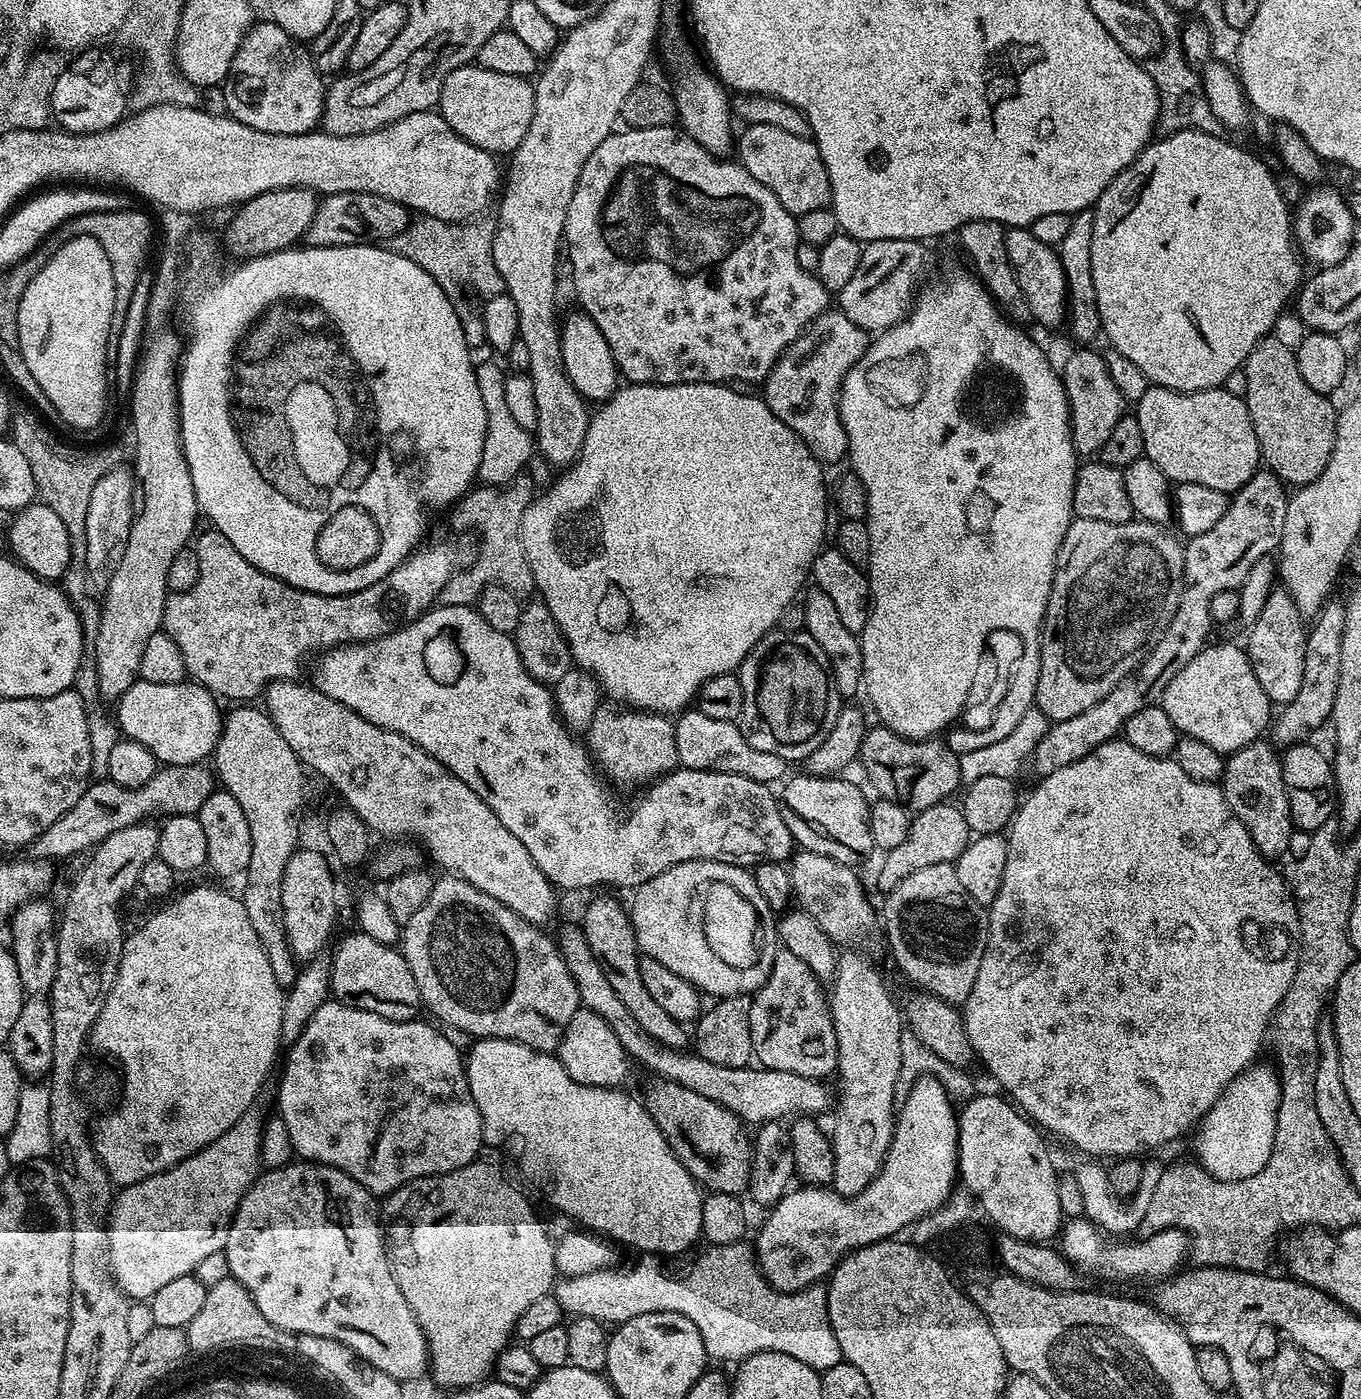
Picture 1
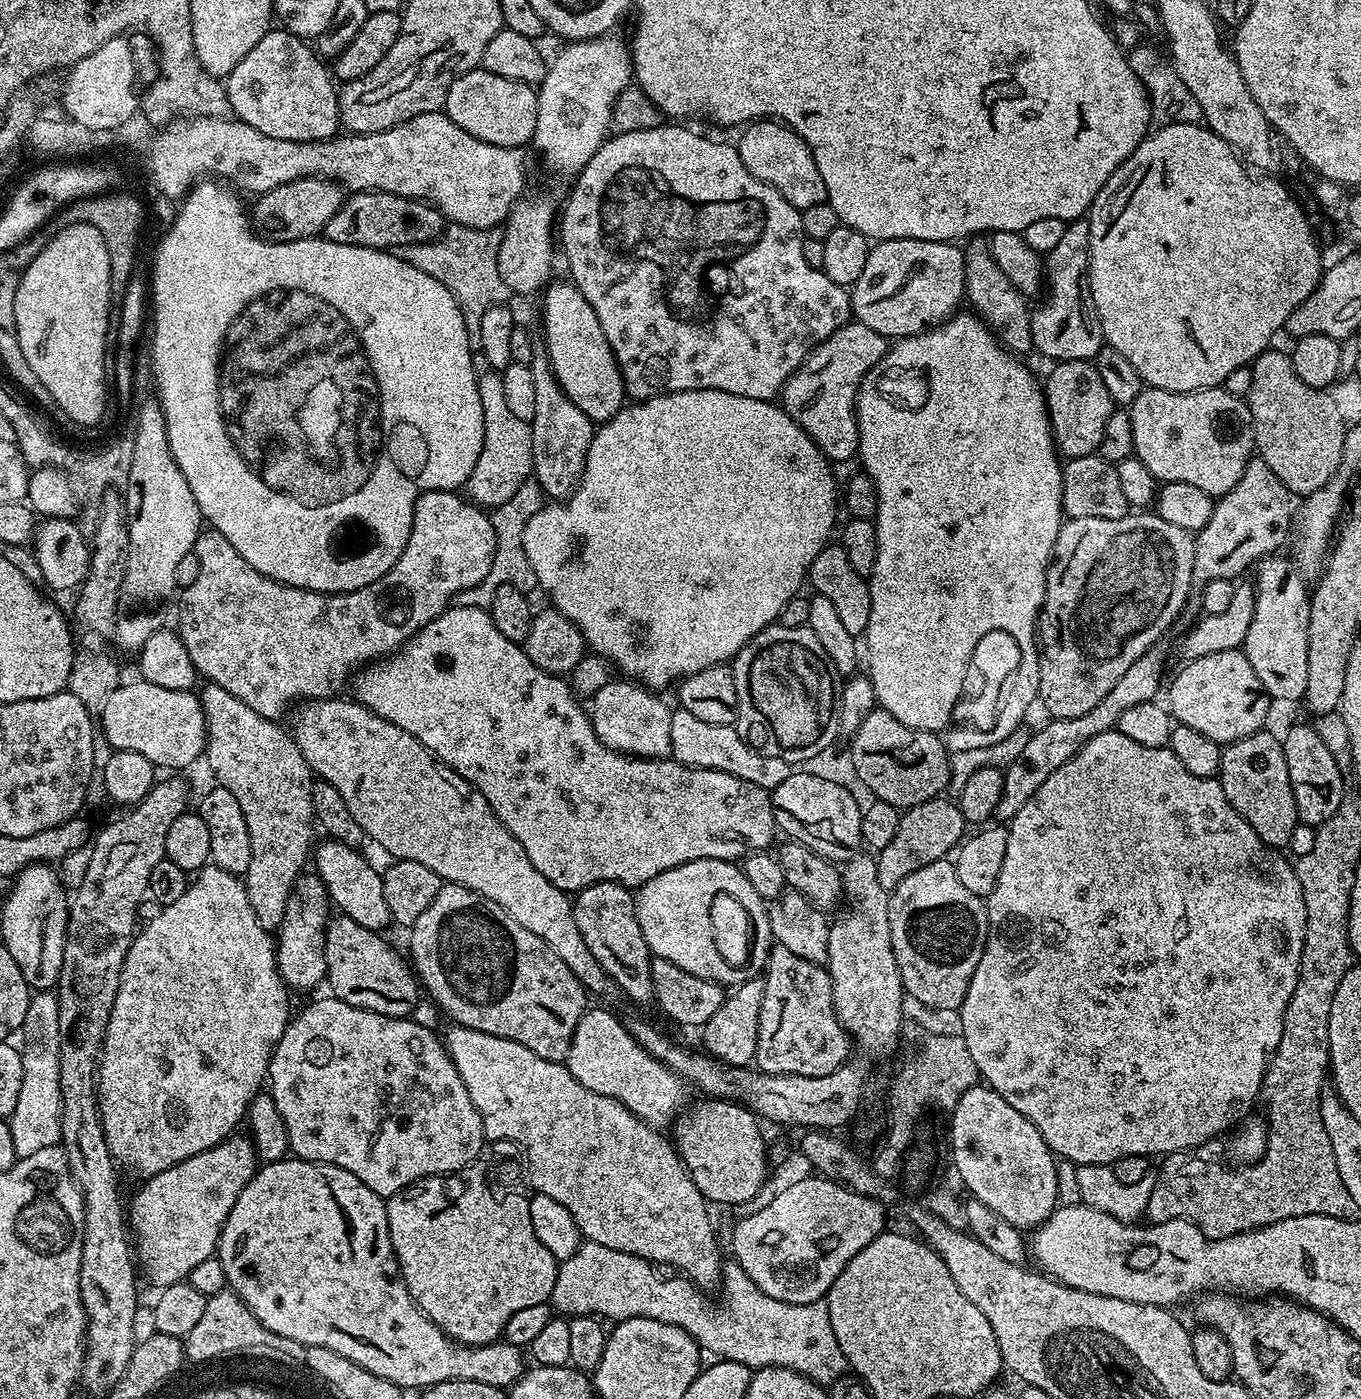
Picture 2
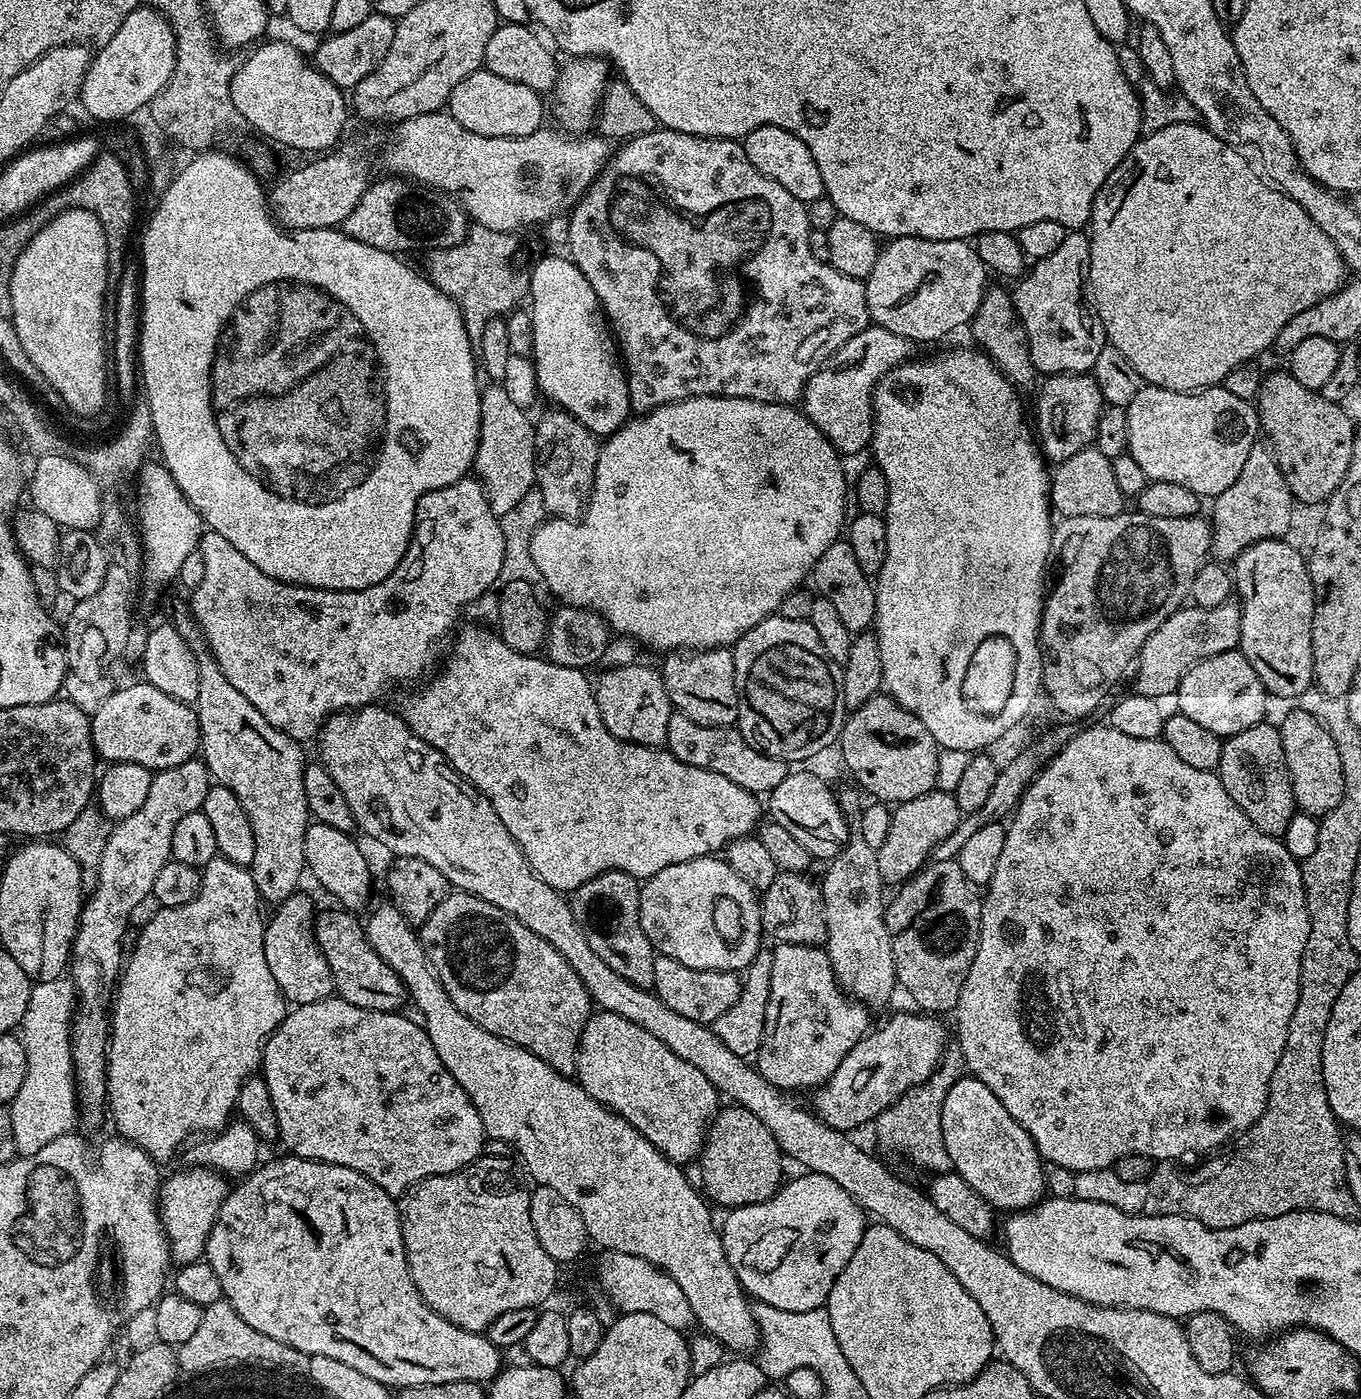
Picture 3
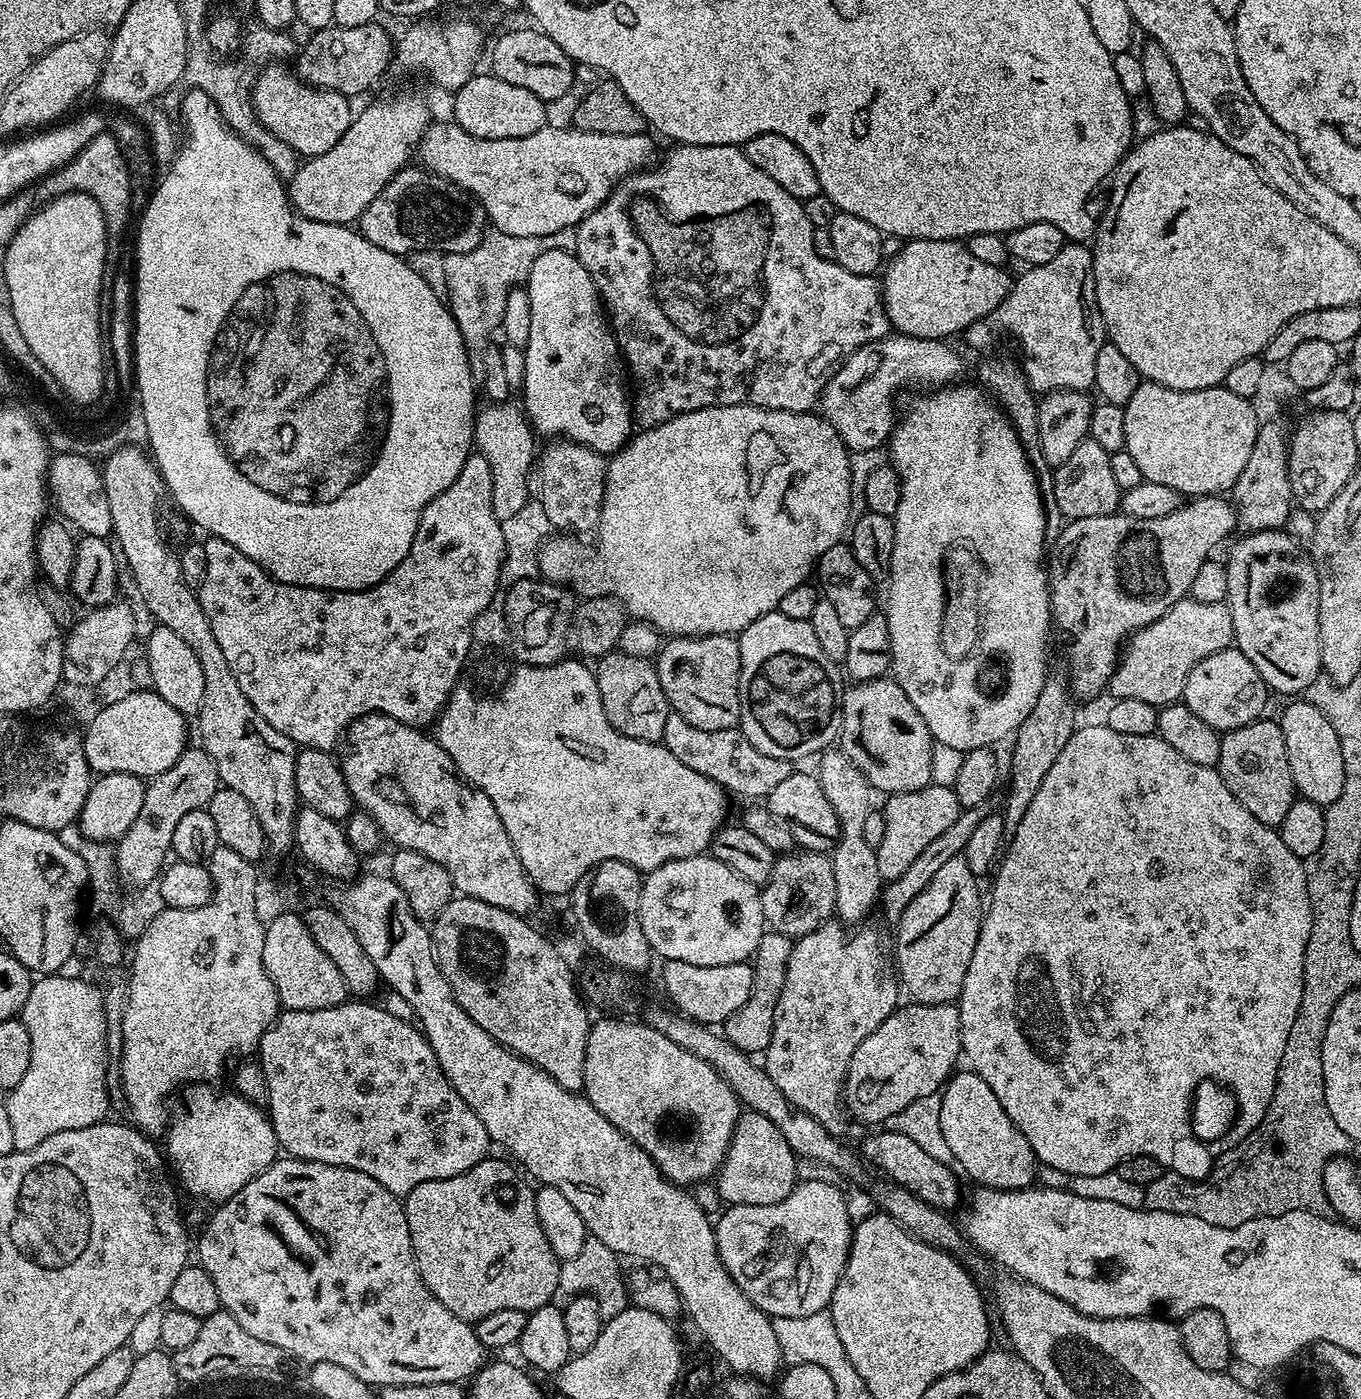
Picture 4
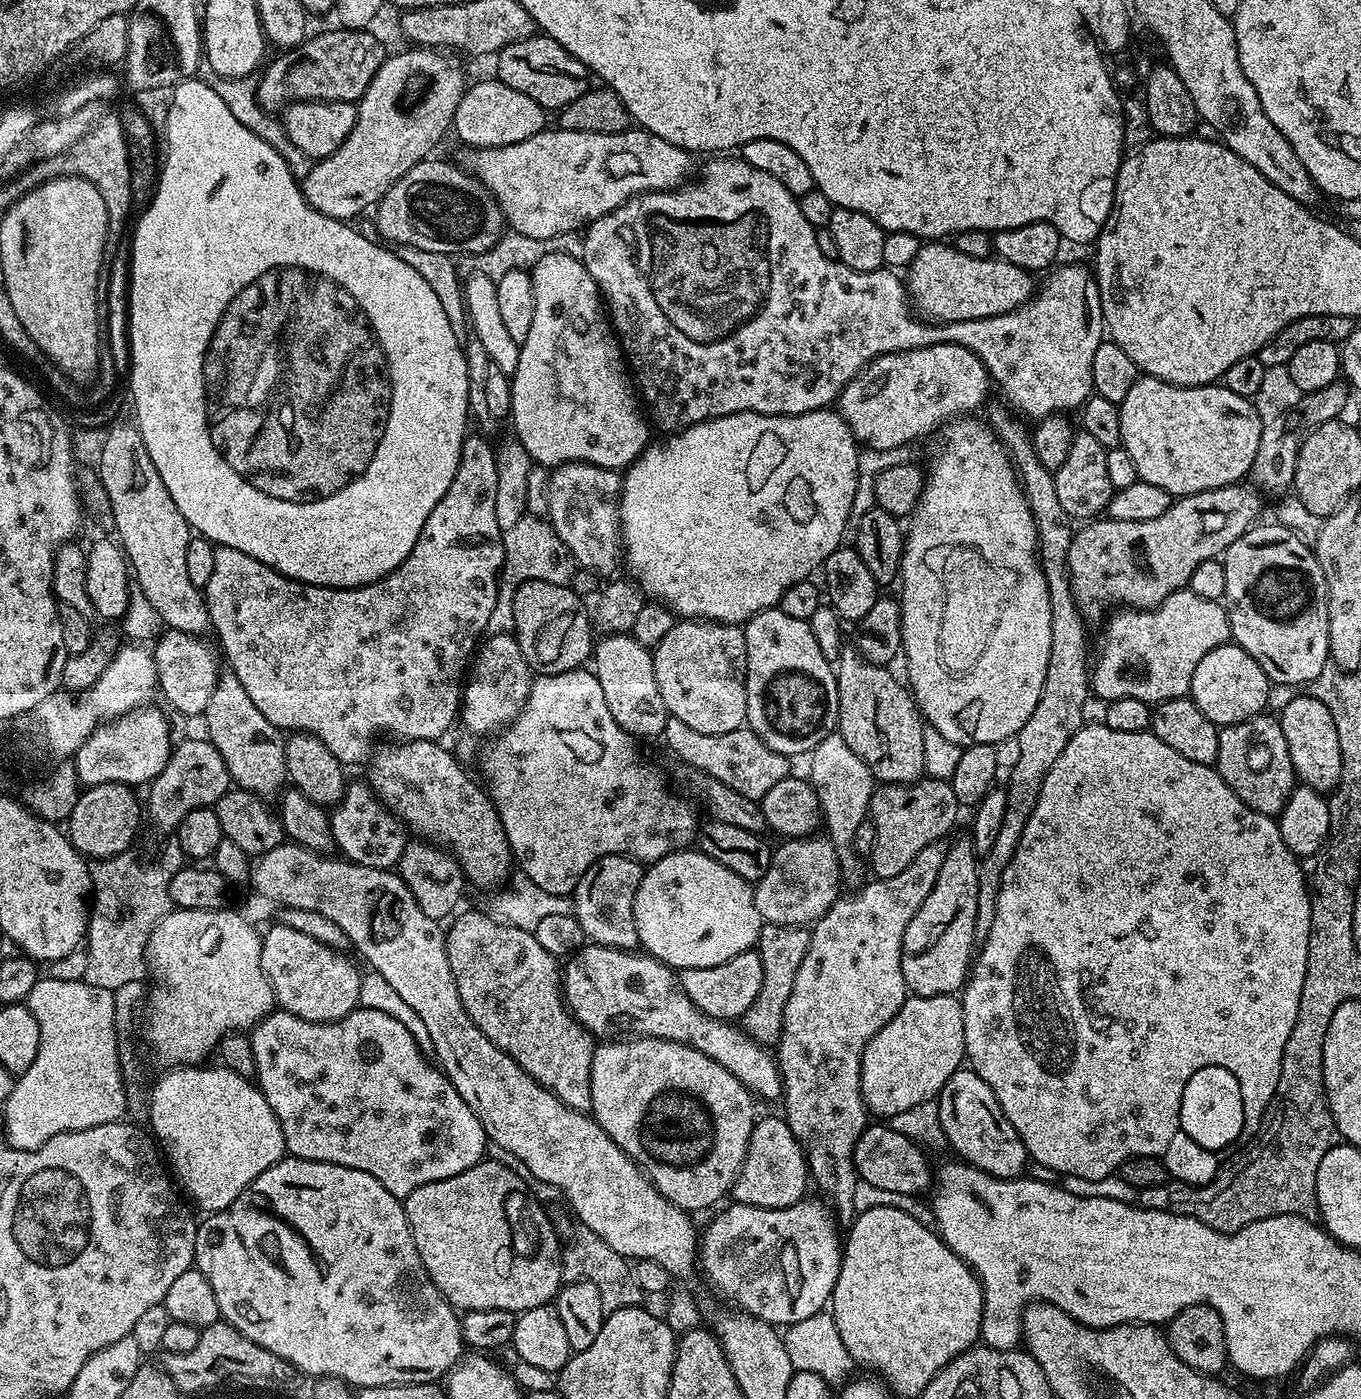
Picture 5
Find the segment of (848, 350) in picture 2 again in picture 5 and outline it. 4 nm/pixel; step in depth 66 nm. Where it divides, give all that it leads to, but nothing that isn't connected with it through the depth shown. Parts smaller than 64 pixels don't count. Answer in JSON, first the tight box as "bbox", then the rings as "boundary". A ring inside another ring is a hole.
{"bbox":[838,344,990,450],"boundary":[[[931,344],[908,352],[891,352],[871,360],[840,392],[838,411],[864,448],[894,450],[911,445],[911,440],[927,432],[935,433],[957,418],[975,413],[972,411],[989,399],[988,384],[990,388],[990,377],[984,363],[970,350],[957,344]]]}

